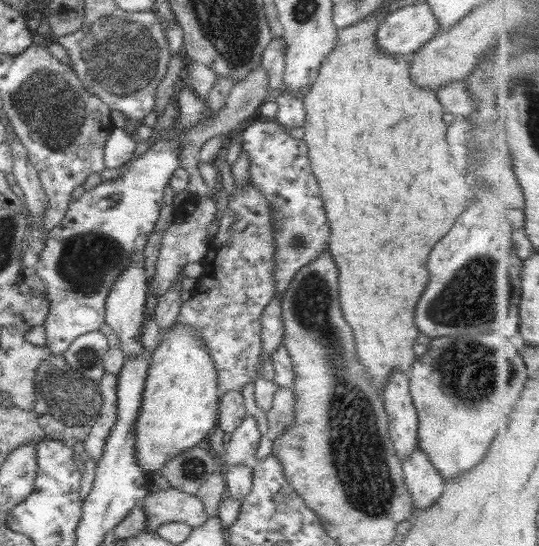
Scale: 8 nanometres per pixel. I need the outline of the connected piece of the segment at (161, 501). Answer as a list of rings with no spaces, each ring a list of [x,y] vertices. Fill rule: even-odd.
[[[172,487],[159,492],[150,491],[139,506],[143,506],[149,519],[146,530],[156,530],[167,522],[183,522],[195,528],[203,526],[210,518],[205,513],[203,501]]]

